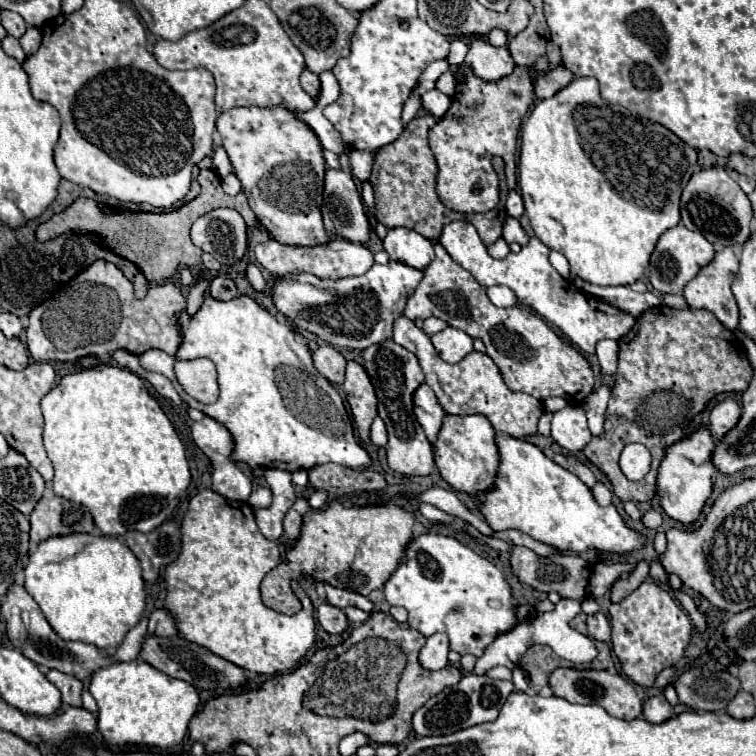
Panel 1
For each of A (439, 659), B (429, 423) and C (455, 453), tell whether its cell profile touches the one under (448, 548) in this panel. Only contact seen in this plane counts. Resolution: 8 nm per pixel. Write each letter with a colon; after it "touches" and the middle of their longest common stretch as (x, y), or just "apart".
A: touches (441, 632)
B: apart
C: apart

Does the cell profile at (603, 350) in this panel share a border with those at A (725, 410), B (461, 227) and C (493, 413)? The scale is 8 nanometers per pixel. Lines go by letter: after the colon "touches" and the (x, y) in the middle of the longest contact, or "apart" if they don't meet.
A: apart
B: touches (602, 339)
C: apart

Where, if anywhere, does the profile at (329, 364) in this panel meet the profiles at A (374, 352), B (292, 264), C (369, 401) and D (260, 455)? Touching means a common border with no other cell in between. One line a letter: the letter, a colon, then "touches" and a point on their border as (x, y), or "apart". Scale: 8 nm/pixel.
A: apart
B: apart
C: touches (344, 373)
D: touches (319, 372)

